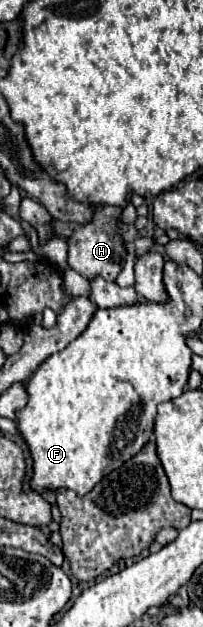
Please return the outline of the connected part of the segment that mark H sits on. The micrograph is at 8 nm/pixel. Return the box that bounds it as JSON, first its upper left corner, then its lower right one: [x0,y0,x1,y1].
[68,205,126,281]

